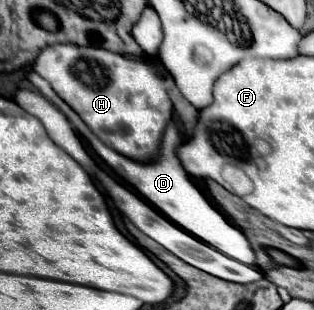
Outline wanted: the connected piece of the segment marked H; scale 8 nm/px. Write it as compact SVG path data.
M69 43L43 49L35 61L33 71L45 77L53 89L59 91L59 97L63 97L83 117L83 121L101 141L107 141L107 145L119 149L119 153L127 153L127 157L151 157L151 149L159 145L159 137L173 117L173 103L165 89L165 79L155 71L153 61L155 57L129 59L101 47L81 47Z

